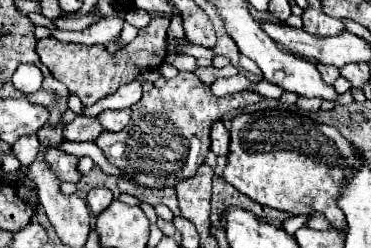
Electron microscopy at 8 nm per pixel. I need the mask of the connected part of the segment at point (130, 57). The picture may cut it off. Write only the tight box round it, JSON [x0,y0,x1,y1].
[36,16,170,106]

